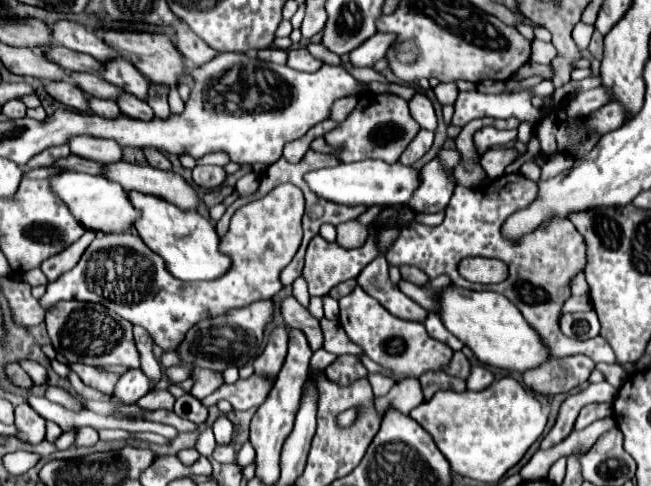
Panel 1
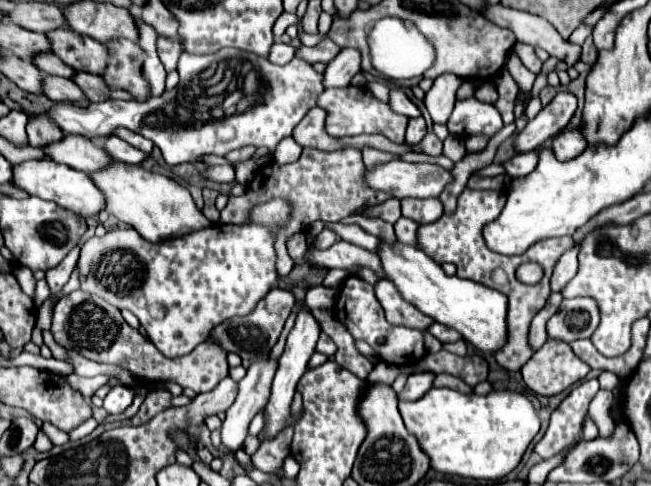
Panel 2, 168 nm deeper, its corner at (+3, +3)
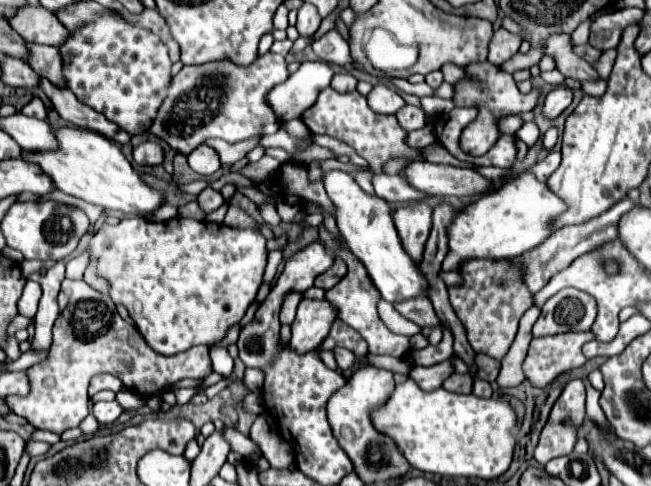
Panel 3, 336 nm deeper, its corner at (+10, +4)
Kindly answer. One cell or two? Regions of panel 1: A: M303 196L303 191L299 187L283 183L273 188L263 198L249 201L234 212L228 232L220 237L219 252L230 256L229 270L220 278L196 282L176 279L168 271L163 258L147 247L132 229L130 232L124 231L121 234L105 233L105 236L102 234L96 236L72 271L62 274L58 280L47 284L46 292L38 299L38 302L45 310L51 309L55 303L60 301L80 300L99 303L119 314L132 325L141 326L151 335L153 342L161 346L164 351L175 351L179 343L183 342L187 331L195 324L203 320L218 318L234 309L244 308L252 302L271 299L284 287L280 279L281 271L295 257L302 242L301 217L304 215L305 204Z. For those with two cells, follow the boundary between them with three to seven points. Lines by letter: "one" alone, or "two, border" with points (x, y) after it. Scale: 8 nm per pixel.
A: one

